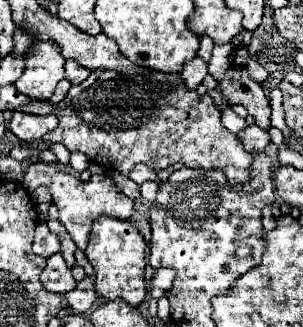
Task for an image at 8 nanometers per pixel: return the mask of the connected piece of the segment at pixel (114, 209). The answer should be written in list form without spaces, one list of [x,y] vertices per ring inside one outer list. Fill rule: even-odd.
[[[31,163],[23,177],[23,187],[27,187],[27,191],[31,191],[39,185],[45,185],[49,189],[53,203],[59,207],[59,221],[65,225],[65,229],[69,231],[69,235],[73,237],[73,241],[79,249],[87,247],[91,223],[97,217],[109,215],[115,219],[129,219],[133,215],[133,201],[127,195],[123,195],[107,175],[93,175],[87,183],[83,183],[81,179],[77,179],[69,173],[57,171],[49,163]]]

